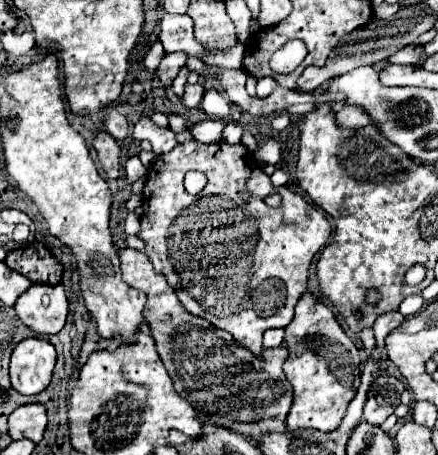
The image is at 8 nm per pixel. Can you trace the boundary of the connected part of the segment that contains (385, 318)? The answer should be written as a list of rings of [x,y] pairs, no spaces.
[[[393,311],[393,313],[385,313],[385,315],[381,315],[381,317],[375,321],[375,325],[373,325],[375,339],[377,339],[377,349],[375,349],[375,355],[385,353],[385,337],[391,333],[391,329],[393,329],[393,327],[401,325],[401,323],[403,323],[403,319],[405,319],[405,317],[403,317],[401,313]]]

